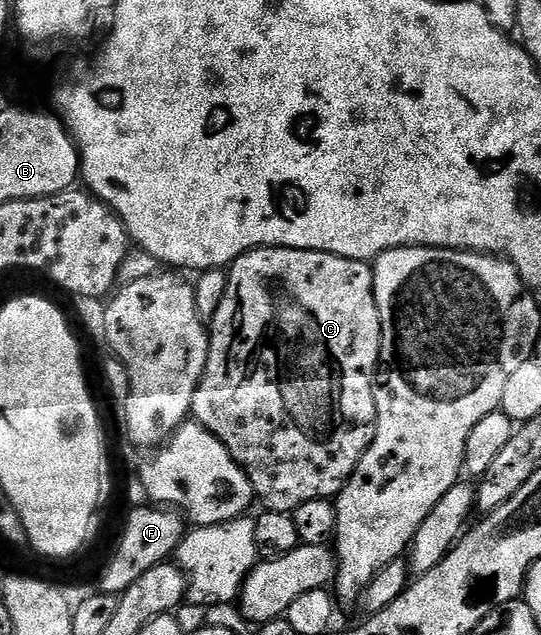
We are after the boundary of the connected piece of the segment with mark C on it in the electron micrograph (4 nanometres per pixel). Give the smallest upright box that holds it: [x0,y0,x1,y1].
[192,248,381,514]

